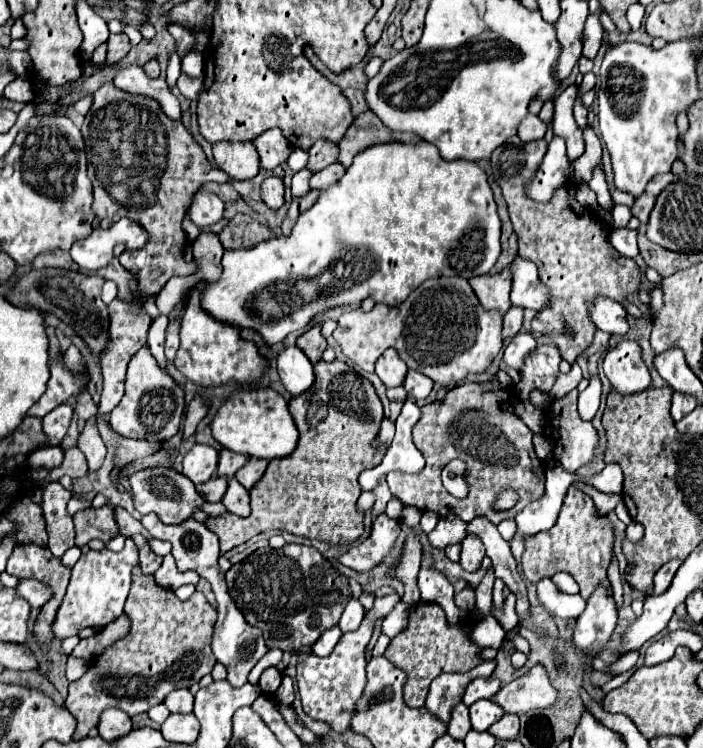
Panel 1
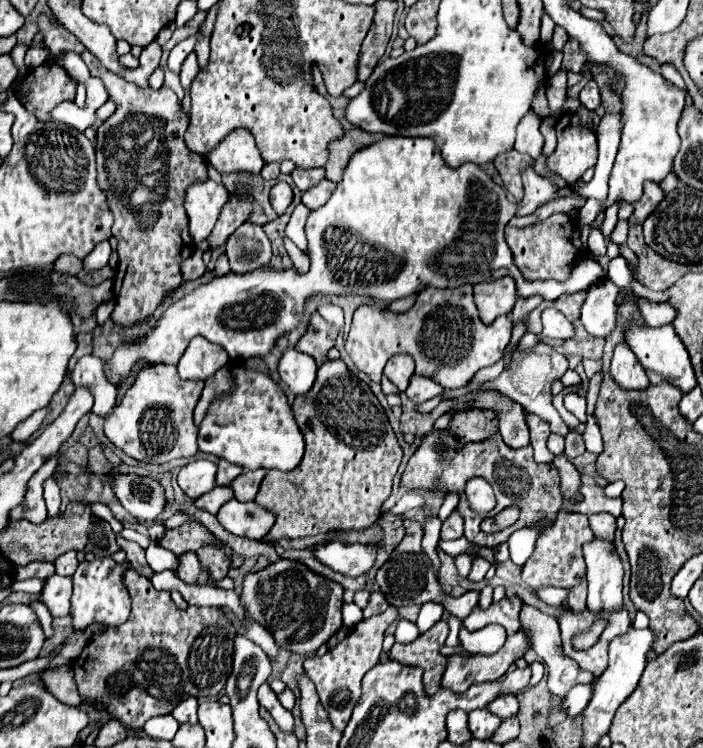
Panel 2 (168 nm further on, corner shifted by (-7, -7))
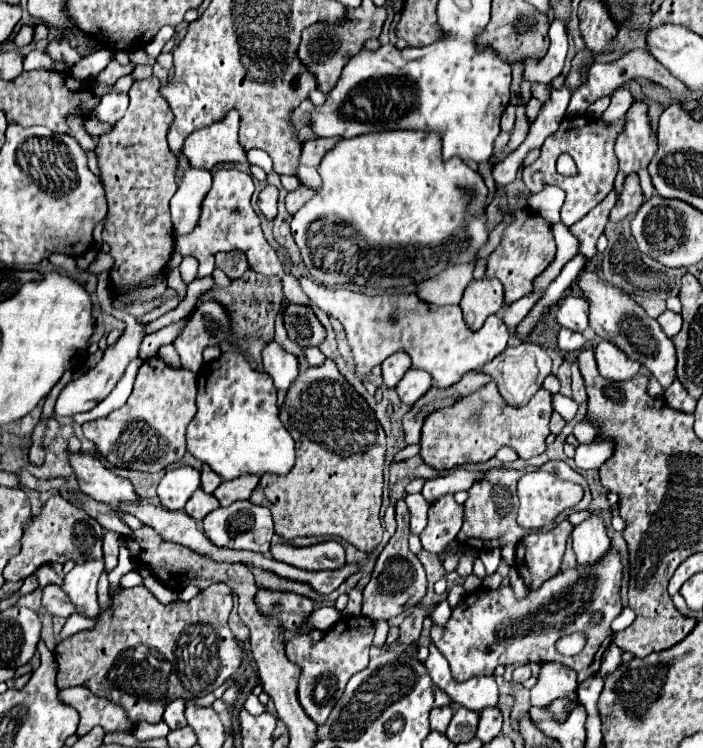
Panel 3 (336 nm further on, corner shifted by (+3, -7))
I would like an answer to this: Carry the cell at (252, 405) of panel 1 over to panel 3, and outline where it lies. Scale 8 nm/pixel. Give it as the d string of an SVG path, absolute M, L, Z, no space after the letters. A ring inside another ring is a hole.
M225 352L217 360L203 364L197 376L197 414L187 428L187 450L201 462L209 464L223 480L243 474L287 474L295 464L295 442L279 420L277 390L265 372L257 372L239 352Z

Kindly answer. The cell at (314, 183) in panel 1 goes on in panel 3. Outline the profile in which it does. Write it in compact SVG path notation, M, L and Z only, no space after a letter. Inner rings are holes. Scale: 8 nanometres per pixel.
M299 186L297 190L289 192L289 194L287 194L287 198L285 198L287 212L289 212L289 214L295 214L295 212L297 212L303 204L307 204L315 194L317 194L317 192L315 192L315 190L311 190L311 188L307 188L307 186Z

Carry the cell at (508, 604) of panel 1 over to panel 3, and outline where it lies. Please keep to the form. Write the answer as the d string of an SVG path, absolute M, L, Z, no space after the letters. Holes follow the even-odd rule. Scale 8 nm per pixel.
M611 548L611 554L601 564L559 572L541 588L533 590L525 600L517 600L509 586L497 590L479 588L473 594L467 594L465 598L469 600L463 600L453 610L445 626L433 626L431 640L447 658L457 682L465 682L473 676L489 676L499 664L509 666L523 662L559 662L573 668L579 682L583 682L599 672L601 656L613 640L611 622L623 610L619 586L621 560L615 548ZM593 612L603 612L603 622L597 626L591 624ZM571 632L587 632L587 644L577 656L565 658L555 650L555 642Z

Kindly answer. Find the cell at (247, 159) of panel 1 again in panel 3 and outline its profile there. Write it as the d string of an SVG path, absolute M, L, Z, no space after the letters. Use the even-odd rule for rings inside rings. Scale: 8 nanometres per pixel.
M229 112L221 122L193 132L185 140L183 154L193 168L203 170L221 162L247 162L247 150L239 144L239 112Z

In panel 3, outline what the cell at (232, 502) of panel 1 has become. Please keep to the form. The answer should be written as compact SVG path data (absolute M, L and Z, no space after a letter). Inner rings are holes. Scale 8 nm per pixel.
M239 500L227 508L217 508L209 512L203 520L203 532L217 546L267 554L271 546L271 536L273 536L273 518L269 508L251 504L249 500Z

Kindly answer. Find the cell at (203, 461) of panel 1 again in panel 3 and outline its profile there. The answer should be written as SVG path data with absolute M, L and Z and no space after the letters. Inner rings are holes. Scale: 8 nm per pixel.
M179 466L167 470L167 474L161 478L157 496L161 498L167 510L181 510L197 488L199 488L199 470L191 466Z

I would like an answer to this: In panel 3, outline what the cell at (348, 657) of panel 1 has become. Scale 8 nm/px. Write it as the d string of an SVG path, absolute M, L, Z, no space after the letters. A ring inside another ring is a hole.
M367 618L365 622L339 622L335 624L317 644L311 644L309 636L293 636L287 640L287 658L301 668L299 678L299 702L305 708L305 712L321 726L327 722L331 710L335 708L337 700L341 698L347 680L363 670L369 664L369 648L375 632L375 622Z

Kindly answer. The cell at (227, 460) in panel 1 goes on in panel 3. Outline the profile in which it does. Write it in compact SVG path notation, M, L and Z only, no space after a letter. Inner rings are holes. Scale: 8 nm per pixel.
M203 464L203 468L201 468L201 488L203 488L205 492L213 494L219 484L221 484L221 476L215 474L207 464Z

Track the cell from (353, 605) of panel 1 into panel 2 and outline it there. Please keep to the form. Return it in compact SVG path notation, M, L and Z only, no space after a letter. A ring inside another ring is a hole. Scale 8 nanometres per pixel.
M343 604L341 612L343 612L343 626L347 626L347 628L353 628L357 622L363 620L361 608L355 604Z

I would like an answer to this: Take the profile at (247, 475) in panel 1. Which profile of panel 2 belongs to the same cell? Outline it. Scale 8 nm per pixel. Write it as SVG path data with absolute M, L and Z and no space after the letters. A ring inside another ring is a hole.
M253 470L253 472L241 472L233 482L231 482L231 488L235 492L235 498L239 502L249 502L249 500L255 500L255 494L261 486L261 480L263 480L265 472L263 470Z

